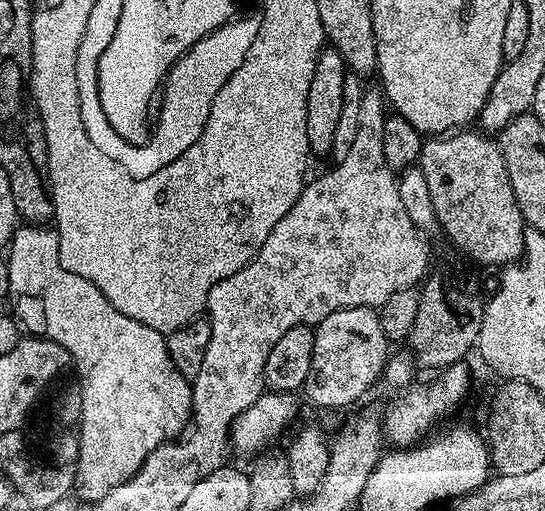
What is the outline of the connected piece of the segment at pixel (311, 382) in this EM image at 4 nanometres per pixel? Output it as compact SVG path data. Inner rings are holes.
M343 308L315 325L314 358L302 392L320 408L348 408L381 379L390 355L390 342L375 308Z

